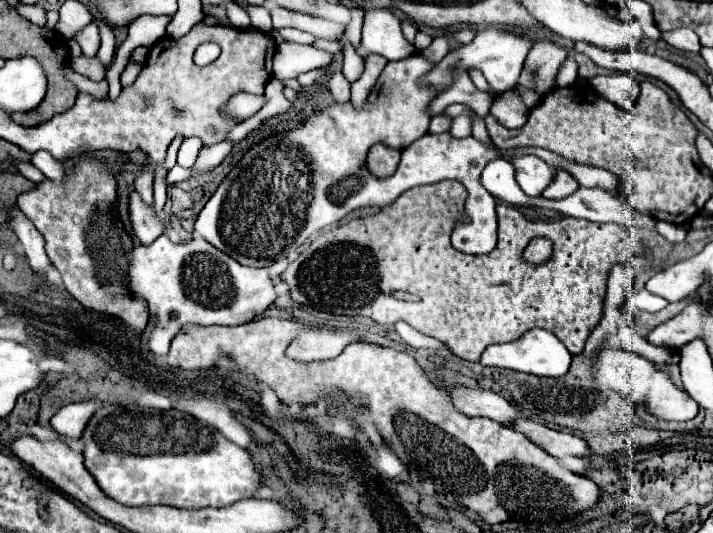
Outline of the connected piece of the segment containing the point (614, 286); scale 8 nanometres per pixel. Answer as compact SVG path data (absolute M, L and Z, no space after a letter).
M613 266L611 276L609 276L609 284L607 284L605 314L603 314L603 320L599 322L599 326L591 332L591 336L585 344L583 356L589 358L599 350L599 344L605 340L605 334L609 332L609 328L613 328L613 326L635 328L633 316L621 312L621 306L625 306L625 302L627 302L627 294L631 290L631 284L633 284L631 270L627 266Z

